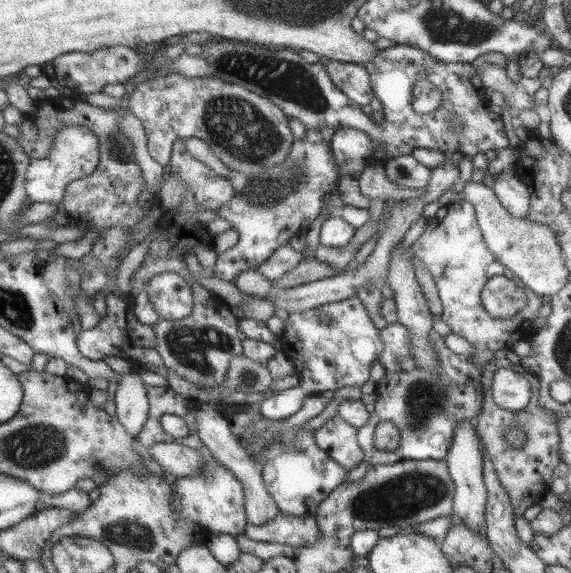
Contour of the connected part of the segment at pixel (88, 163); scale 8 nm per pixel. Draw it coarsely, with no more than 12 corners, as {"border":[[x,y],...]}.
{"border":[[87,127],[59,129],[53,149],[30,159],[29,201],[60,203],[67,185],[99,164]]}

